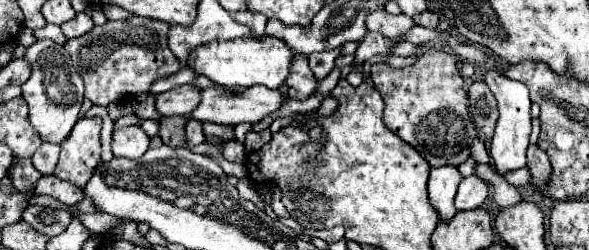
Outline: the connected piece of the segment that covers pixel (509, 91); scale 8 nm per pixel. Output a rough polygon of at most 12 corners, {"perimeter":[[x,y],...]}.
{"perimeter":[[487,69],[499,105],[489,155],[505,175],[525,167],[531,99],[523,83]]}

